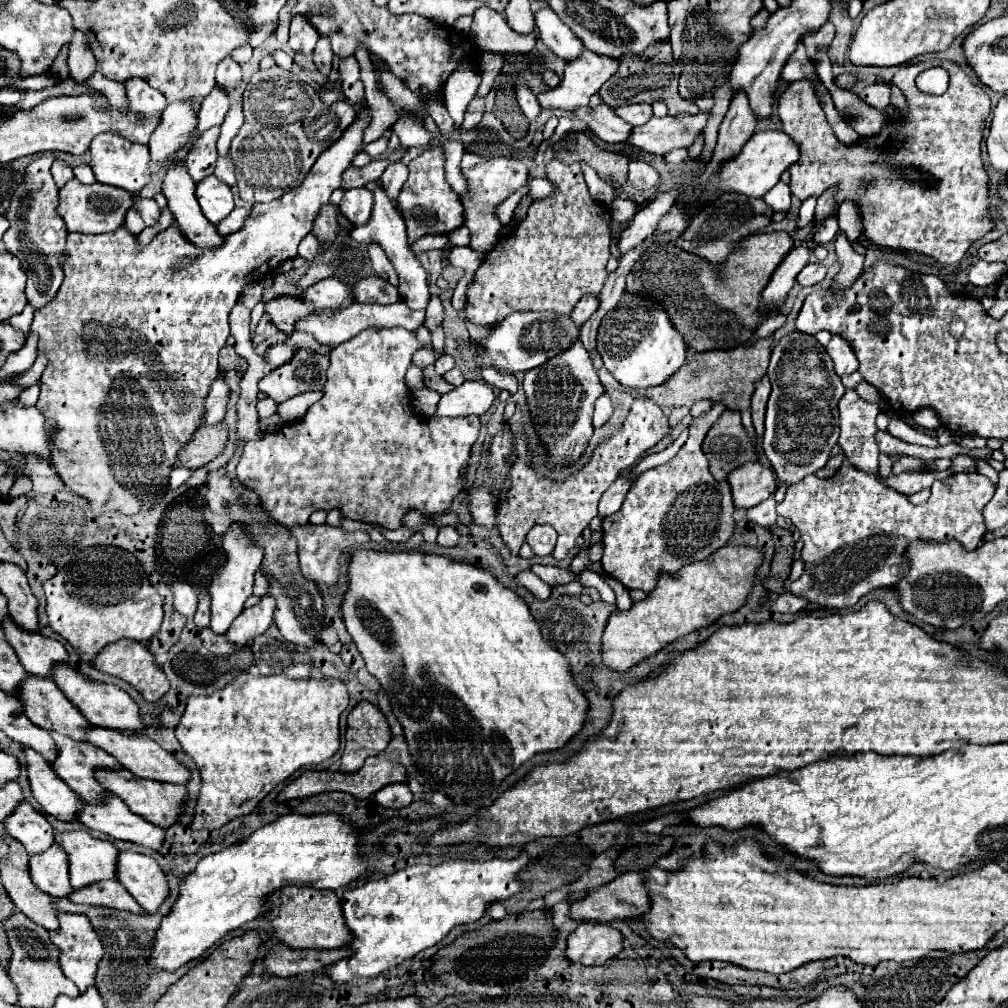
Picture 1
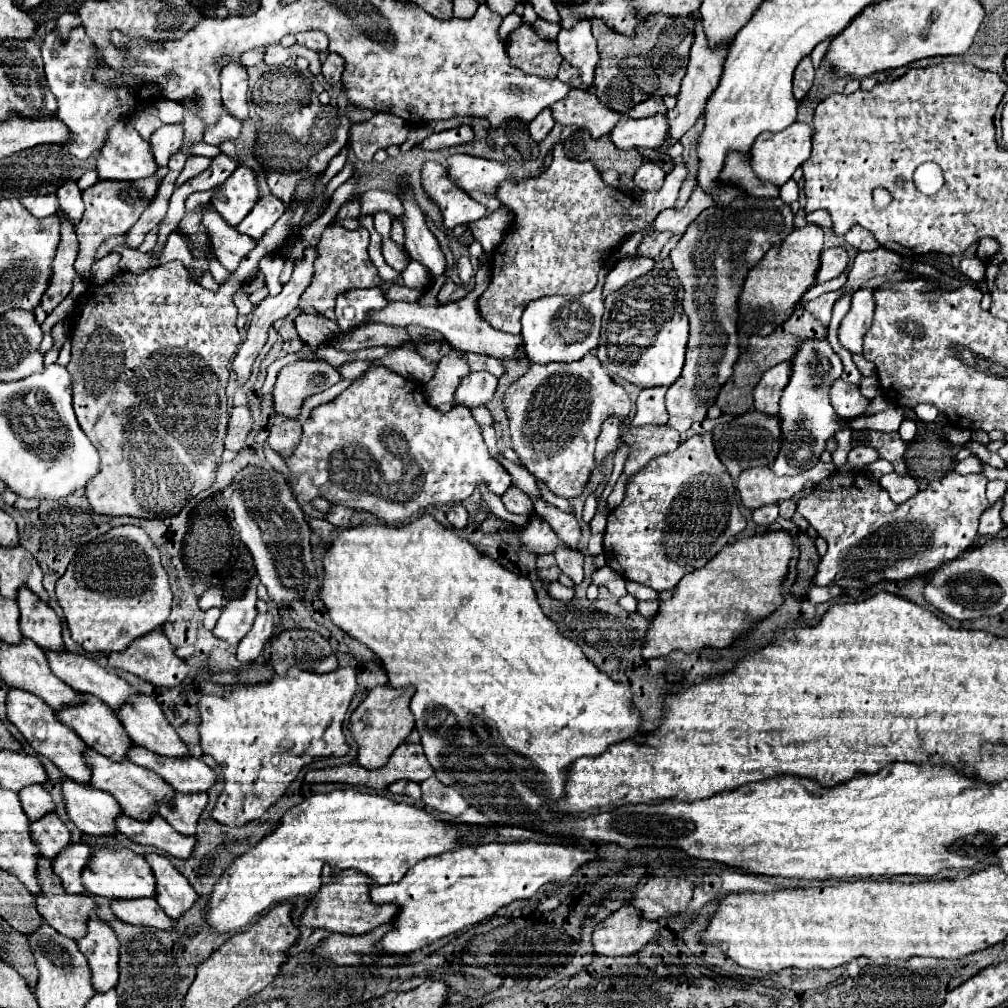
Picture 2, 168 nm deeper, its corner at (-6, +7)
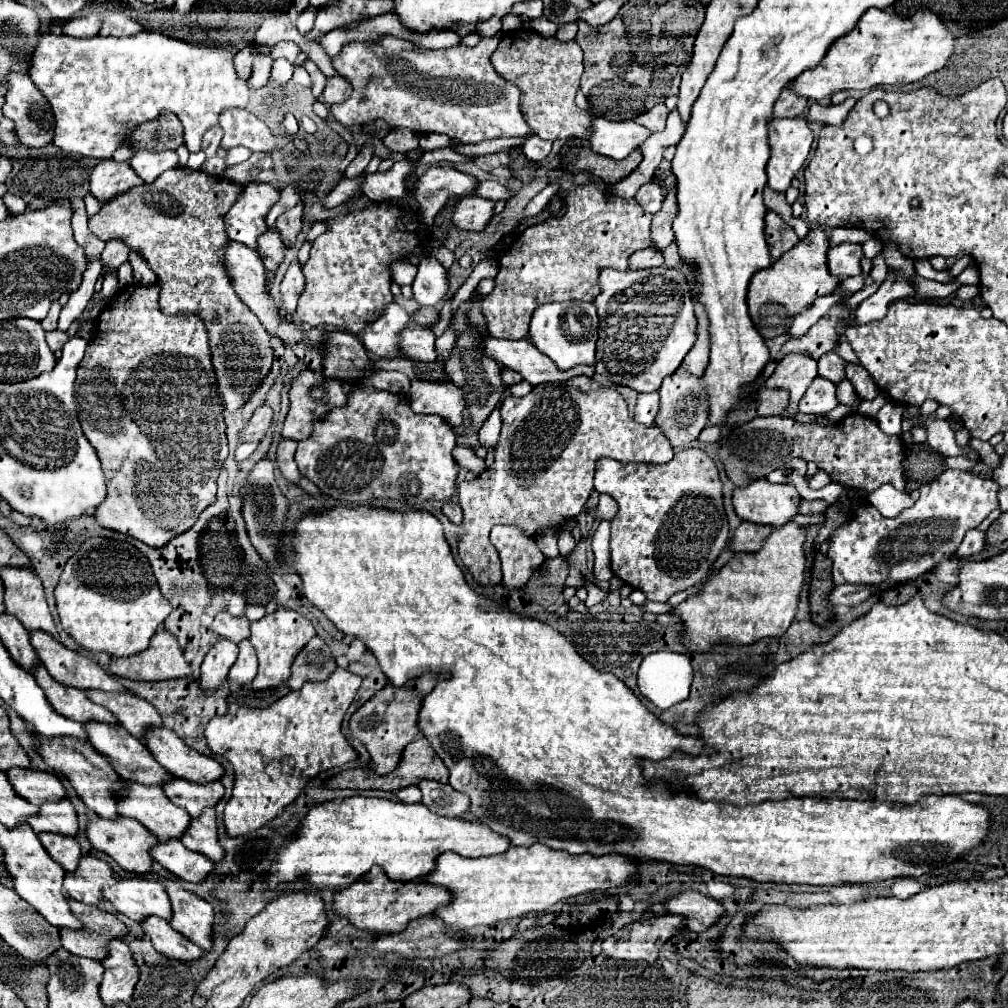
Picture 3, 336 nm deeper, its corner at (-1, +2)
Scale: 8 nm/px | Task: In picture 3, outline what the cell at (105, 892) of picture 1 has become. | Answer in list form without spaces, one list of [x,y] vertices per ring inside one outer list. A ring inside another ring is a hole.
[[[149,916],[141,926],[145,934],[151,938],[151,944],[155,946],[155,950],[167,958],[173,958],[179,962],[193,962],[205,956],[205,952],[197,944],[181,936],[177,930],[169,926],[169,922],[157,916]]]

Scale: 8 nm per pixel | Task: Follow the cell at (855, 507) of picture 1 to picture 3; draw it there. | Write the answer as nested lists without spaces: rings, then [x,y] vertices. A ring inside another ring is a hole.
[[[945,470],[937,480],[919,488],[921,496],[915,506],[903,510],[897,518],[883,518],[877,508],[859,506],[853,512],[853,520],[843,524],[829,540],[831,548],[827,556],[833,560],[833,582],[835,584],[869,584],[869,586],[885,586],[885,584],[903,584],[919,578],[921,574],[935,568],[939,562],[951,558],[959,548],[967,530],[977,528],[995,508],[999,508],[997,492],[999,484],[993,478],[975,476],[971,472],[961,470]]]

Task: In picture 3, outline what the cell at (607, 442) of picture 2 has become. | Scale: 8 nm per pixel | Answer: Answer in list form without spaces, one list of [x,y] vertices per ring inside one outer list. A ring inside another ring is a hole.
[[[699,448],[681,450],[667,464],[621,464],[611,458],[601,458],[595,472],[595,490],[599,494],[609,494],[619,504],[611,520],[611,570],[619,580],[641,590],[651,602],[667,602],[673,594],[703,582],[727,544],[729,524],[723,510],[717,466]]]

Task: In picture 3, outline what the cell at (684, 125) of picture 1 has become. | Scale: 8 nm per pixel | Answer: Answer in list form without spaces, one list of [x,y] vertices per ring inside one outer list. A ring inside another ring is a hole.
[[[595,118],[587,140],[593,152],[601,156],[609,156],[613,160],[623,160],[629,156],[631,150],[639,148],[649,134],[651,132],[647,128],[639,126],[633,120],[611,122],[611,120]]]

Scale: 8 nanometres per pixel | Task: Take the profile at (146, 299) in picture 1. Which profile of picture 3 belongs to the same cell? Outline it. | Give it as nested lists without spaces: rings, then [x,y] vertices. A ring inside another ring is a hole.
[[[133,286],[129,288],[127,294],[119,296],[115,302],[117,306],[109,306],[107,310],[101,312],[97,326],[99,326],[99,336],[95,342],[91,342],[85,350],[85,358],[79,364],[77,370],[77,382],[75,382],[75,400],[79,406],[79,422],[83,426],[83,432],[91,446],[95,448],[103,472],[107,478],[107,500],[101,504],[101,508],[95,510],[95,518],[103,528],[127,534],[135,540],[141,540],[143,544],[151,548],[163,548],[169,544],[173,536],[179,536],[181,532],[187,532],[195,522],[197,516],[215,502],[217,496],[217,476],[223,468],[223,460],[227,458],[227,436],[225,436],[225,422],[223,422],[223,406],[217,394],[217,384],[215,384],[215,372],[211,366],[211,354],[209,354],[209,336],[205,330],[205,324],[197,316],[165,316],[159,310],[159,286]]]

